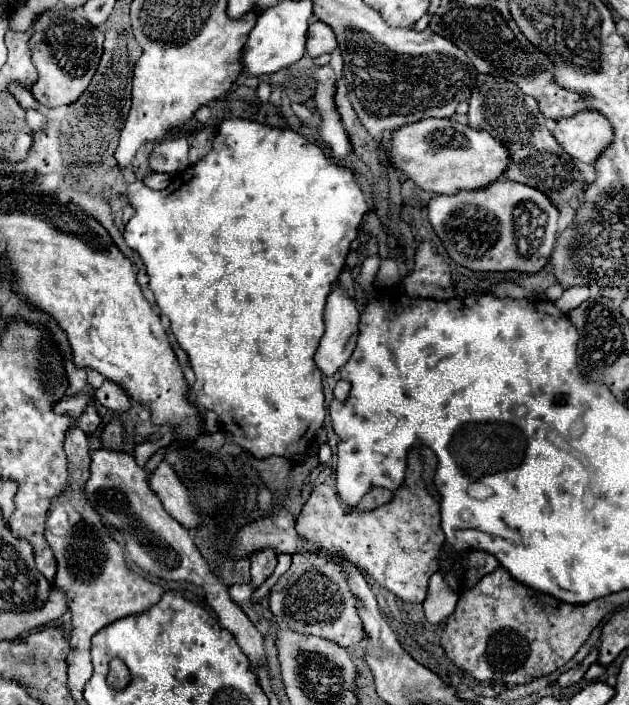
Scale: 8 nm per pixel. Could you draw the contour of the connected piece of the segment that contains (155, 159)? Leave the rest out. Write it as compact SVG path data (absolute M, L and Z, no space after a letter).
M184 137L178 139L164 139L160 141L150 157L150 169L160 173L180 173L188 167L188 141Z

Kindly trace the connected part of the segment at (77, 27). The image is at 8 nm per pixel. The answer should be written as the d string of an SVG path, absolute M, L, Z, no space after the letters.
M52 9L42 13L32 25L30 51L38 69L38 81L32 85L34 99L44 107L60 107L78 101L88 87L102 57L104 35L92 27L76 9Z

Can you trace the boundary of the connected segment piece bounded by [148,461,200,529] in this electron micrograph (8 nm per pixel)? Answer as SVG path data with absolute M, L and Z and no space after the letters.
M160 461L156 471L150 475L150 489L162 501L164 509L186 529L194 529L198 525L200 513L196 513L196 505L190 501L186 487L180 483L178 475L166 461Z

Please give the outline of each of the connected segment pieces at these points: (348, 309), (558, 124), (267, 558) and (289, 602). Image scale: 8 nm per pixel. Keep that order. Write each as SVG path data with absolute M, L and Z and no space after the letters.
M336 285L326 303L326 315L324 315L326 333L314 357L316 367L326 377L338 373L350 359L358 337L358 321L360 313L354 301L346 295L346 291L342 291Z
M580 111L554 121L552 135L572 159L594 163L612 141L612 125L598 111Z
M264 549L264 551L256 551L250 561L252 561L252 575L260 575L258 581L262 583L268 575L274 573L276 569L276 551L274 549Z
M296 553L292 557L290 569L270 591L270 609L292 631L332 639L342 647L357 644L366 635L364 629L360 629L360 617L346 577L340 573L340 567L322 553Z

